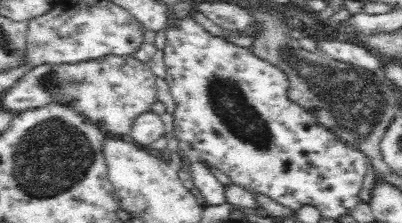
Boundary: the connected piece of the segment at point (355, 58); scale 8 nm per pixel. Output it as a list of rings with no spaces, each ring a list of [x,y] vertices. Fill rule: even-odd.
[[[337,38],[335,40],[316,40],[315,45],[319,53],[326,55],[329,59],[340,62],[348,62],[360,68],[366,68],[373,73],[384,66],[385,61],[373,54],[366,47],[356,44],[348,38]]]

